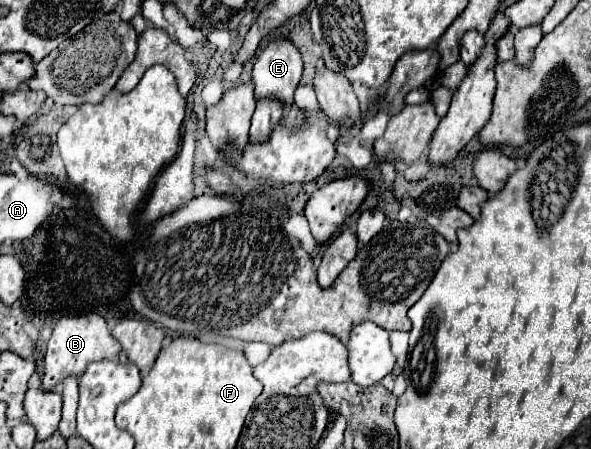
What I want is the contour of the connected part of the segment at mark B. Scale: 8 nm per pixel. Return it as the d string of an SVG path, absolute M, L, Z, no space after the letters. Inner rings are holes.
M90 313L90 315L66 315L60 319L52 331L52 337L48 339L48 349L44 357L44 379L42 379L42 389L46 393L58 391L60 383L66 377L80 377L86 367L92 361L116 361L120 353L120 343L110 335L104 317Z

